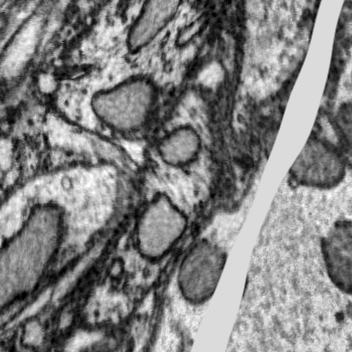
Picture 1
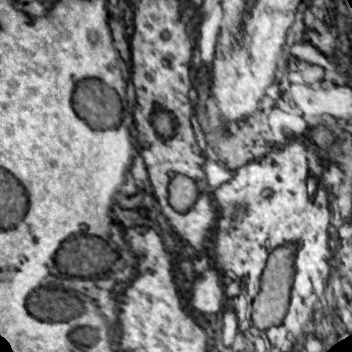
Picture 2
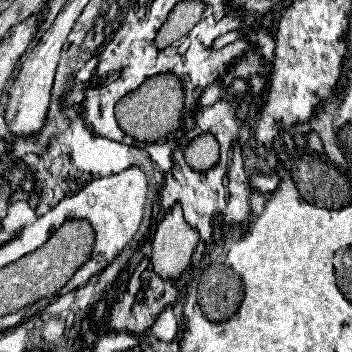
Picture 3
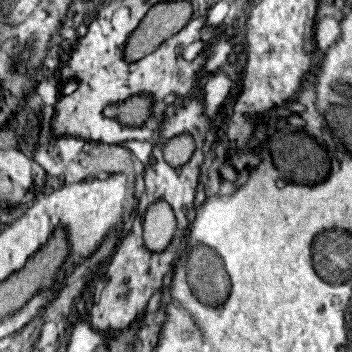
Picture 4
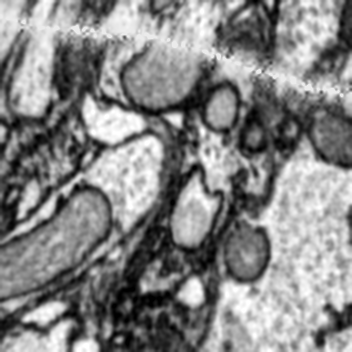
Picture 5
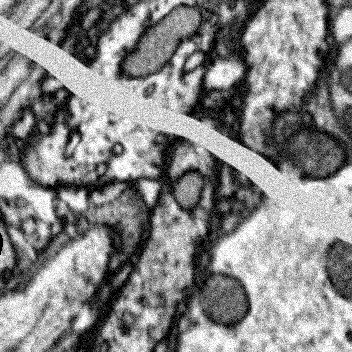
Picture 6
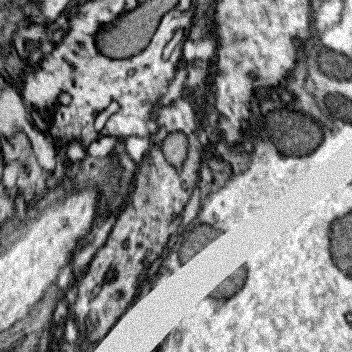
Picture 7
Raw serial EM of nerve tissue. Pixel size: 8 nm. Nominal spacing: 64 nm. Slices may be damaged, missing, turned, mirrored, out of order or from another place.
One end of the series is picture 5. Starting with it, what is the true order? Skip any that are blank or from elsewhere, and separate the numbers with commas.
5, 3, 1, 4, 2, 6, 7

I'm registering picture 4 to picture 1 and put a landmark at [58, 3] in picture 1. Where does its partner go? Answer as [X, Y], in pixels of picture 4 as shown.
[58, 7]

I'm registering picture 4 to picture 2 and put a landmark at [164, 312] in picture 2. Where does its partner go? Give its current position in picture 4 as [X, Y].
[258, 68]

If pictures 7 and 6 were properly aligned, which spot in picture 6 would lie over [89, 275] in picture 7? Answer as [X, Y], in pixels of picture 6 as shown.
[106, 325]

